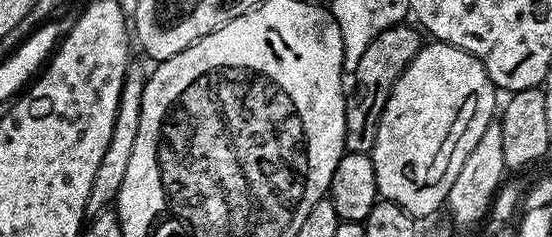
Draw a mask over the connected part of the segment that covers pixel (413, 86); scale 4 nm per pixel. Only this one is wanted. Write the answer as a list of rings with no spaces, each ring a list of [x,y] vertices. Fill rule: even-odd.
[[[424,42],[401,77],[397,77],[377,125],[377,141],[370,157],[377,173],[380,196],[390,203],[396,203],[413,217],[431,215],[438,207],[440,210],[446,204],[449,189],[453,189],[453,181],[457,181],[457,173],[461,173],[461,165],[465,165],[465,157],[469,157],[481,133],[485,133],[485,129],[496,118],[495,95],[497,88],[481,61],[448,43]]]

